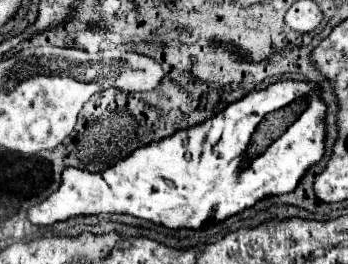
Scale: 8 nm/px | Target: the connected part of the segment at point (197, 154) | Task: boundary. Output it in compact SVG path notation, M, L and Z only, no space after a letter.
M282 80L246 94L240 102L226 106L222 114L198 126L178 130L178 134L162 138L162 142L136 148L130 156L102 172L68 166L62 172L60 188L28 210L30 222L50 226L78 214L124 212L166 228L202 228L254 206L264 196L288 194L324 158L324 118L328 108L322 96L312 96L302 116L262 154L252 156L250 144L254 130L266 114L306 96L308 90L320 92L320 84Z

